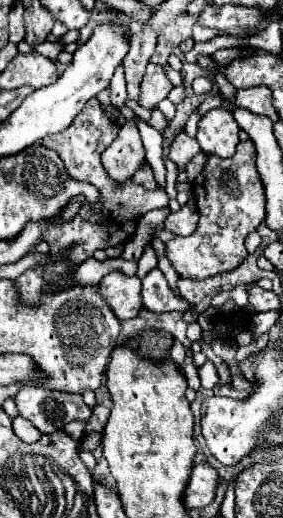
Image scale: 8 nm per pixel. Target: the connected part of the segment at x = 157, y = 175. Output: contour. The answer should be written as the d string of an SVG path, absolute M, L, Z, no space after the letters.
M138 120L138 130L146 148L146 162L154 170L154 180L160 188L166 188L166 168L162 160L162 134L148 126L144 120Z

